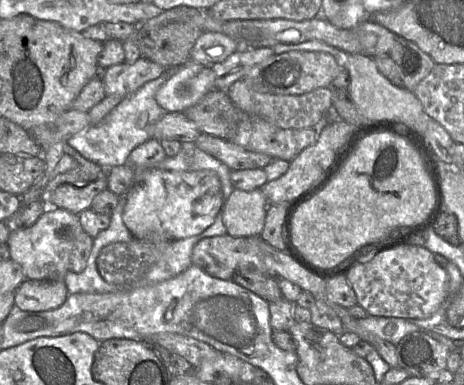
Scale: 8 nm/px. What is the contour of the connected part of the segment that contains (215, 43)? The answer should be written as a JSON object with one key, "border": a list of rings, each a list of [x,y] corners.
{"border":[[[206,31],[196,40],[190,53],[190,60],[211,67],[224,61],[238,48],[240,46],[225,34]]]}

